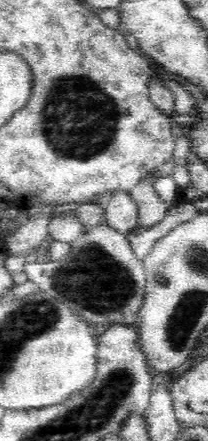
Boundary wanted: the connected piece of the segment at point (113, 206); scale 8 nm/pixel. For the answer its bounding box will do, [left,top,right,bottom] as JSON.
[104,193,139,232]

